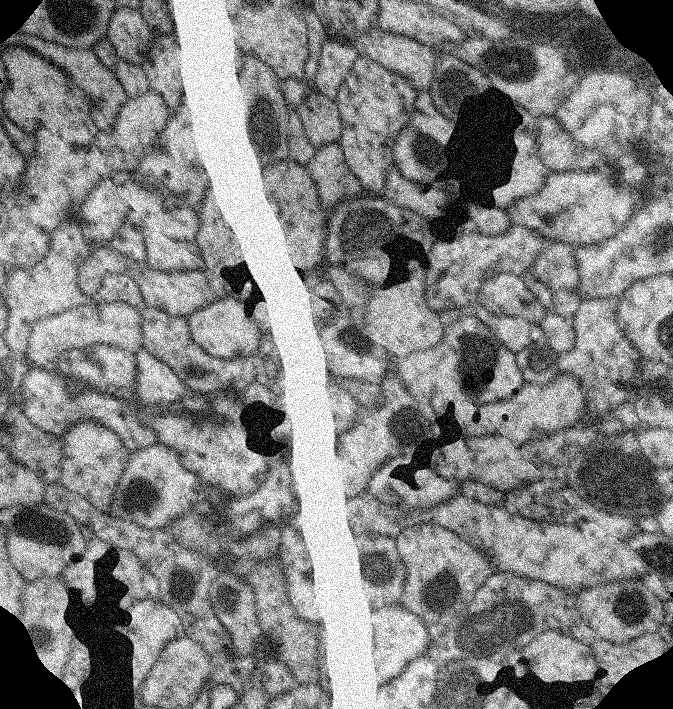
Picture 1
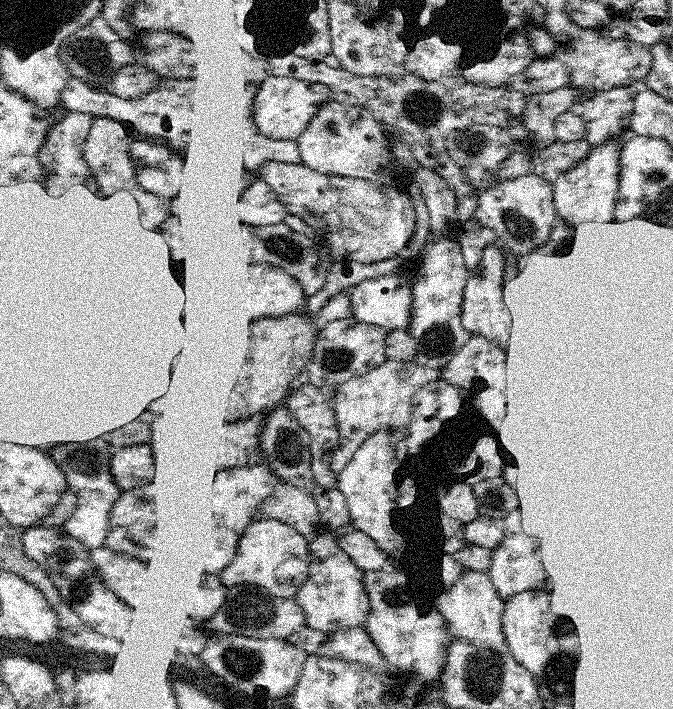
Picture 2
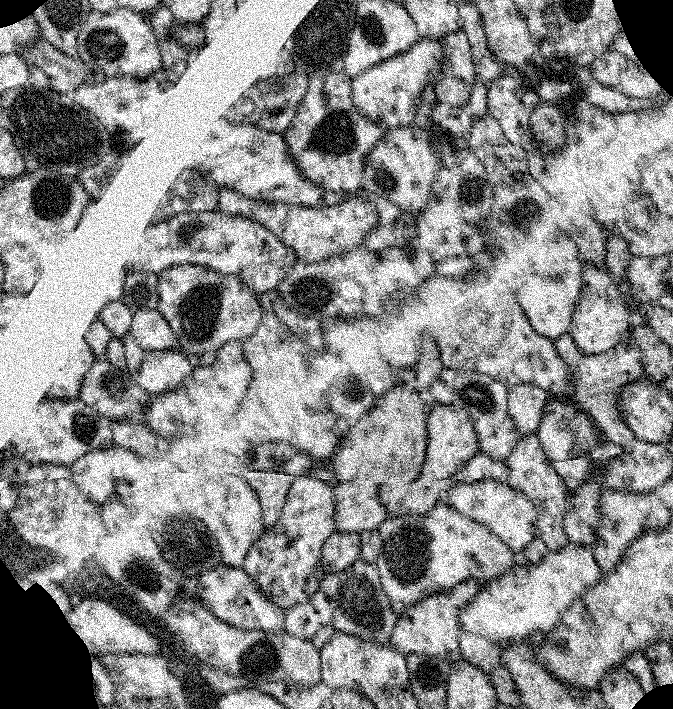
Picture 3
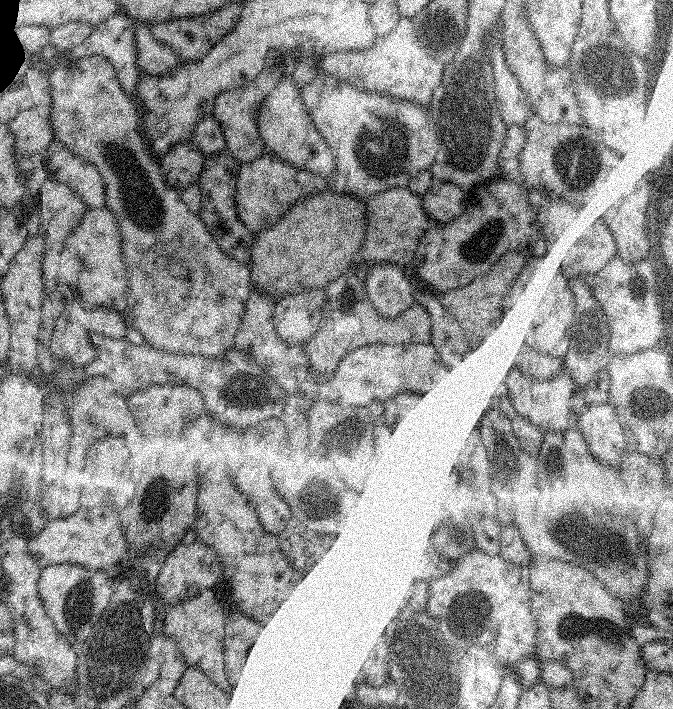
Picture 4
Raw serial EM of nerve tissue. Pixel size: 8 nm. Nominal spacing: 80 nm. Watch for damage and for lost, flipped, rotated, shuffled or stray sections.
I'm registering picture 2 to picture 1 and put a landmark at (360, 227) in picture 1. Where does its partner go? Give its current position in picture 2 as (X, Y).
(283, 440)

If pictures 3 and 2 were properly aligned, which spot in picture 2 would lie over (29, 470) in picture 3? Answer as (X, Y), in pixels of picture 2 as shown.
(379, 664)

